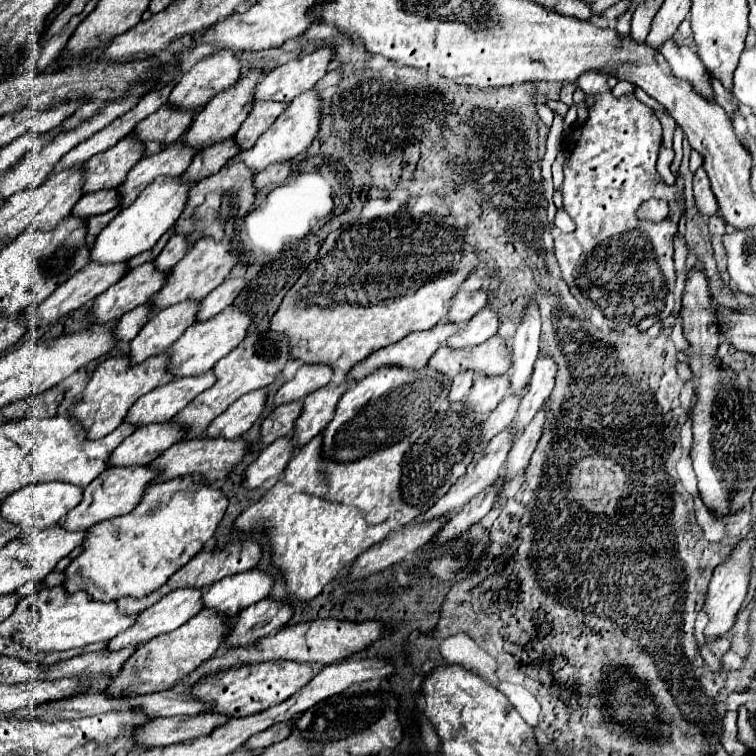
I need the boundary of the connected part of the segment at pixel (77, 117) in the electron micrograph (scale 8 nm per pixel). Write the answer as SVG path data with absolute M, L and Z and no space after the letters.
M87 102L87 104L83 104L71 118L67 118L67 120L61 124L61 128L63 128L63 130L71 130L71 126L75 128L77 124L81 124L81 122L87 120L89 116L93 116L99 108L101 108L101 106L99 106L97 102Z

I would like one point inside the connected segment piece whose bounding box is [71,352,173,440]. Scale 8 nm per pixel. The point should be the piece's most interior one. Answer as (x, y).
(117, 383)

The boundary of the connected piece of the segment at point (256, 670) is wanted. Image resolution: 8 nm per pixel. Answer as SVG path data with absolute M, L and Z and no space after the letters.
M275 660L261 664L245 664L241 668L231 668L221 674L207 676L189 692L199 700L213 702L213 710L217 712L227 712L231 716L249 716L259 710L267 710L271 706L281 704L283 700L299 692L307 682L311 682L311 678L315 678L315 670L311 668L311 664Z

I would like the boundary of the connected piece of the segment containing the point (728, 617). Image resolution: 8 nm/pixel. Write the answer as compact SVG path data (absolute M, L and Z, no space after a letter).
M749 534L743 542L739 542L739 546L733 550L733 554L729 556L729 560L725 564L719 564L713 572L713 578L709 582L709 590L705 596L705 604L703 610L709 616L709 624L705 626L703 634L705 640L717 640L721 636L725 636L733 624L735 624L735 616L743 606L743 600L747 596L747 586L749 586L749 574L751 574L751 556L755 550L755 534Z

